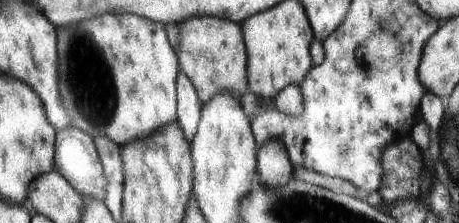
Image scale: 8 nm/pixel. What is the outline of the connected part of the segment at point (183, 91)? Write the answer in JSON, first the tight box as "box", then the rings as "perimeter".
{"box":[176,73,201,142],"perimeter":[[[180,73],[176,83],[176,121],[184,129],[184,135],[191,142],[196,135],[197,127],[200,126],[201,107],[199,93],[187,79],[187,75]]]}

